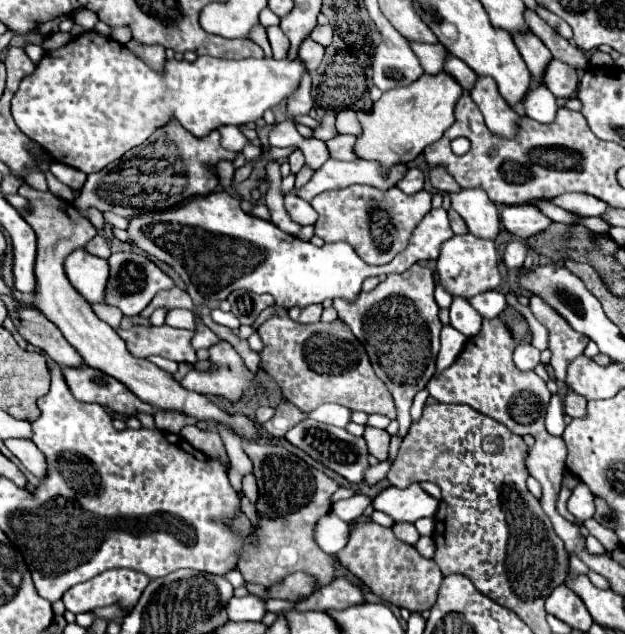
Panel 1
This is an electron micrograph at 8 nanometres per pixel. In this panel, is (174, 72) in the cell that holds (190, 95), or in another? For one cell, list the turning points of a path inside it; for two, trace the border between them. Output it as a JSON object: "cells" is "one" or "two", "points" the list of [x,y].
{"cells":"one","points":[[184,76]]}

